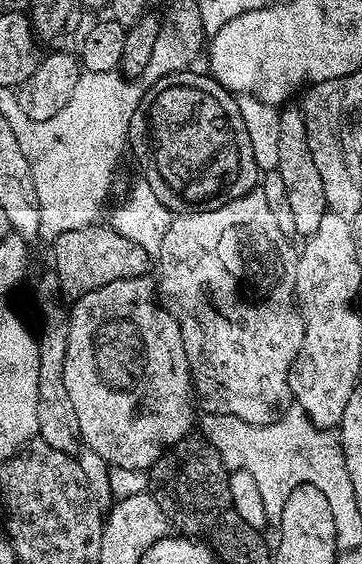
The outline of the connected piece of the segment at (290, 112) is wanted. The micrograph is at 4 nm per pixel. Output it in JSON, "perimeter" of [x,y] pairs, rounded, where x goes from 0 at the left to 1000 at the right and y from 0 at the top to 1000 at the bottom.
{"perimeter":[[[790,188],[771,207],[771,293],[762,303],[782,314],[793,333],[793,358],[804,363],[823,418],[851,420],[881,406],[892,385],[903,379],[903,349],[892,342],[892,321],[881,316],[881,300],[870,294],[870,278],[859,278],[859,257],[848,250],[848,215],[829,188]]]}

